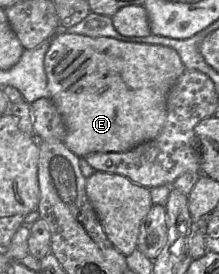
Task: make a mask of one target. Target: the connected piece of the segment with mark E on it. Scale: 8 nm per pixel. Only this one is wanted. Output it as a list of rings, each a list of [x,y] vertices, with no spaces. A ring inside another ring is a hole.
[[[64,30],[50,40],[44,68],[49,99],[55,104],[66,129],[64,144],[79,158],[98,152],[126,152],[155,139],[165,125],[168,94],[186,70],[178,53],[167,46],[131,43],[111,37],[93,38]]]

